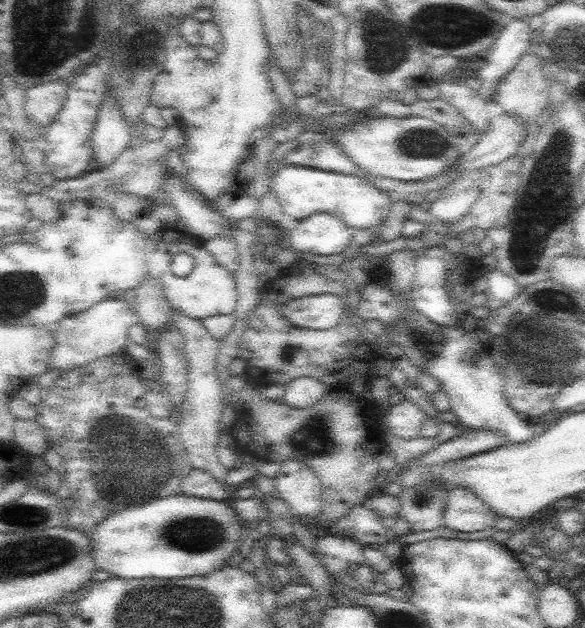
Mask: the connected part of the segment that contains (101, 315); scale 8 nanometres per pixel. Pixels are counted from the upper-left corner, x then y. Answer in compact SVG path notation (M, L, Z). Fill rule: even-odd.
M125 297L107 299L95 304L85 312L67 316L60 320L57 328L54 328L55 345L50 356L48 372L51 369L57 369L63 374L71 371L72 368L85 366L94 360L113 355L121 347L125 348L127 340L129 340L129 328L133 324L141 322L136 308L127 303Z

